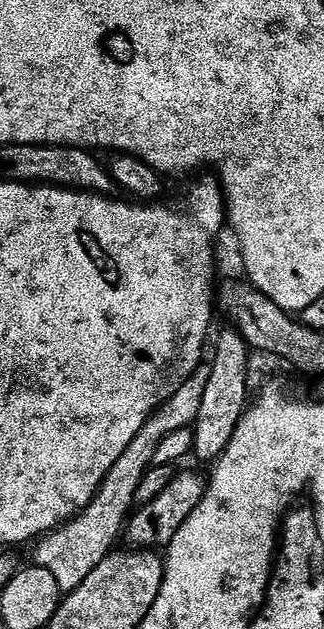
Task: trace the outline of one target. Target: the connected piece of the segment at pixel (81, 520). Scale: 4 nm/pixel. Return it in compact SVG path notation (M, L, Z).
M206 364L194 370L192 376L184 380L184 384L180 384L178 391L150 415L144 428L140 428L140 432L132 436L132 444L128 444L128 448L124 448L120 455L120 460L112 464L108 476L104 476L89 504L69 522L59 526L57 530L50 531L33 547L33 565L52 572L63 595L80 588L80 584L88 580L92 568L96 568L96 564L100 564L100 560L104 560L115 549L114 541L123 537L124 527L136 504L138 485L154 461L154 453L156 448L160 448L160 440L164 440L164 436L169 436L171 432L193 427L203 401L209 372L210 367Z

